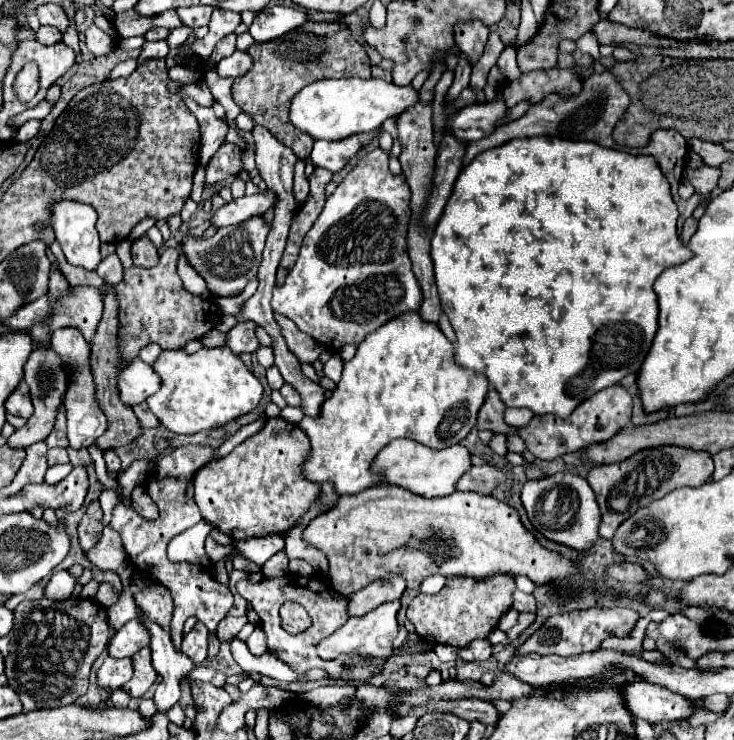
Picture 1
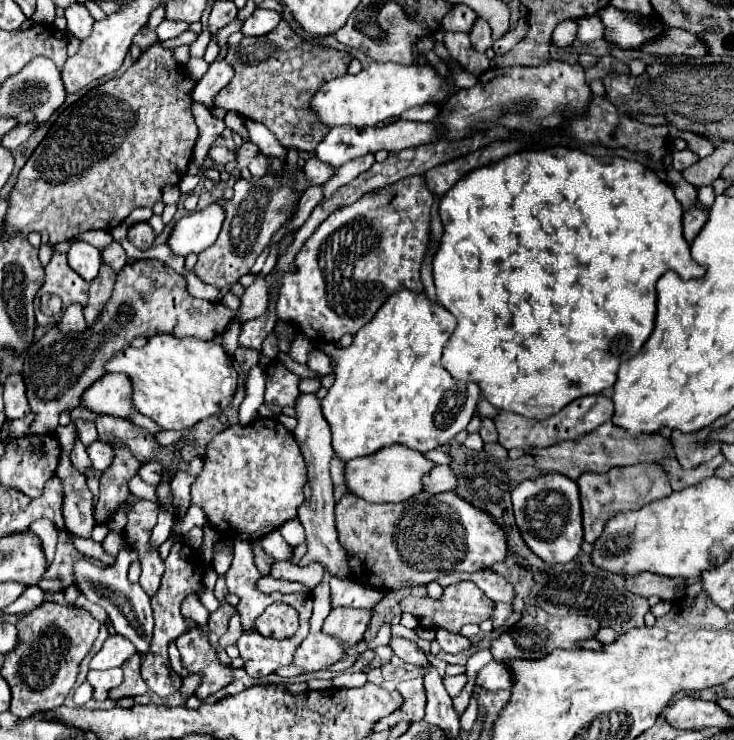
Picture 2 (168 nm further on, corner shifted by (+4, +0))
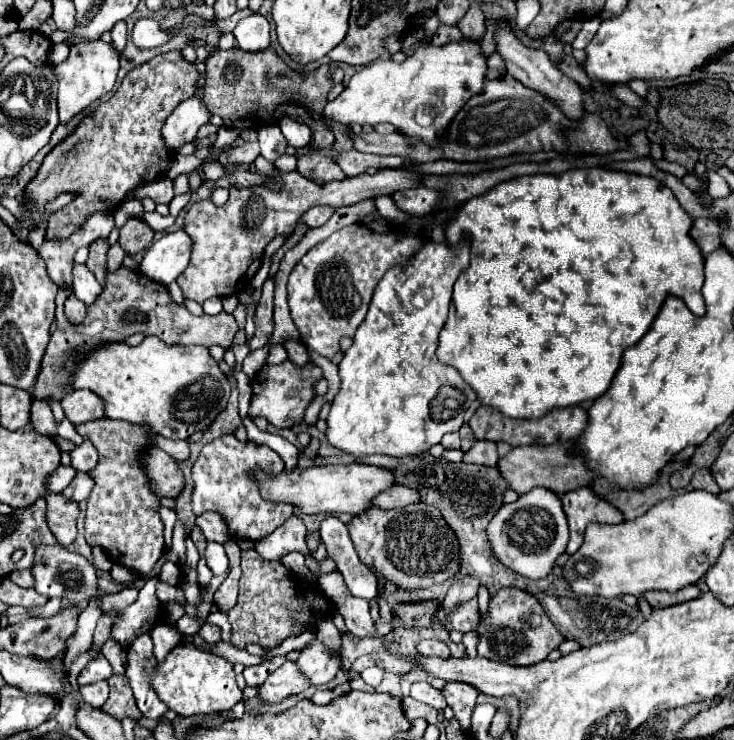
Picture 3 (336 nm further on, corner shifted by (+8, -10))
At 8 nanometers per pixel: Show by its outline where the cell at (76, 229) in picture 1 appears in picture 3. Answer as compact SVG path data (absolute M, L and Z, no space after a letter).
M75 263L73 265L73 293L75 293L75 297L81 299L85 305L91 305L101 291L103 291L103 287L97 283L97 279L87 269L87 265Z

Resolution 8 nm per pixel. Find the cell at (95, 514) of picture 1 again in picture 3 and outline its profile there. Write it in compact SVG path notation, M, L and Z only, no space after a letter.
M63 493L47 495L47 523L59 545L67 547L75 541L77 517L79 517L79 505L75 501L65 499Z

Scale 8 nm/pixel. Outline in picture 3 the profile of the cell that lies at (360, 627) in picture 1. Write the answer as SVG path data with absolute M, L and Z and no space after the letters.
M285 661L277 671L269 675L269 679L261 685L259 697L267 703L277 703L289 695L297 695L311 685L309 677L305 677L295 661Z

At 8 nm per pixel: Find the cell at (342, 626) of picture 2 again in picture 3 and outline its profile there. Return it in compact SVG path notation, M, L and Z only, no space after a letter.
M315 639L315 643L301 651L297 665L309 675L313 685L325 685L341 669L341 651L329 649L323 641Z

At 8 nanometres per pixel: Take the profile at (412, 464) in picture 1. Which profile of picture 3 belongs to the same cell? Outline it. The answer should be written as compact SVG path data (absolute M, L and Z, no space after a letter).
M351 463L351 465L327 465L327 467L311 467L299 471L295 467L291 473L283 471L281 477L267 477L265 473L255 473L261 493L265 499L285 501L291 505L301 507L303 513L341 513L347 511L351 515L361 515L369 507L373 507L373 499L391 489L395 485L393 471L385 467L365 465L365 463Z

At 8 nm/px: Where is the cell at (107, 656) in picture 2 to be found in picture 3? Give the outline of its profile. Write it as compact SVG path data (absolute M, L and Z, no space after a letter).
M103 653L95 655L87 667L79 673L79 685L89 685L89 683L97 683L101 679L109 679L113 675L113 669L111 669L111 663L105 659Z

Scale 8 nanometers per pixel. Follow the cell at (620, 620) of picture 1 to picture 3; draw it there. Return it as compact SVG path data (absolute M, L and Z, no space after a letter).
M515 587L501 589L489 601L489 615L481 619L479 627L479 657L509 663L509 665L535 665L547 659L547 655L563 643L563 635L553 627L551 619L547 619L543 607L531 593L525 593Z

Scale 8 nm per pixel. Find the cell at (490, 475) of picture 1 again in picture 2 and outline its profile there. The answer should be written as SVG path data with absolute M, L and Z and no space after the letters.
M435 465L423 477L423 491L427 491L427 493L453 491L455 485L457 485L457 479L455 479L455 473L449 469L449 465Z

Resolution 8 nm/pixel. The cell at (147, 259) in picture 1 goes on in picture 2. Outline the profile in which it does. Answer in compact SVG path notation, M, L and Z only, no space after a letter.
M135 223L133 227L129 227L129 233L127 233L127 239L139 247L139 249L149 249L153 245L153 239L155 239L155 233L151 229L149 223Z

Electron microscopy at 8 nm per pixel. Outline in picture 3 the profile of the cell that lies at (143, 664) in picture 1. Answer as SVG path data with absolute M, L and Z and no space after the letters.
M111 675L109 677L109 699L103 703L103 711L109 713L115 719L123 719L123 717L131 717L135 721L141 719L141 711L137 709L137 703L133 699L133 691L129 691L129 681L125 675Z

